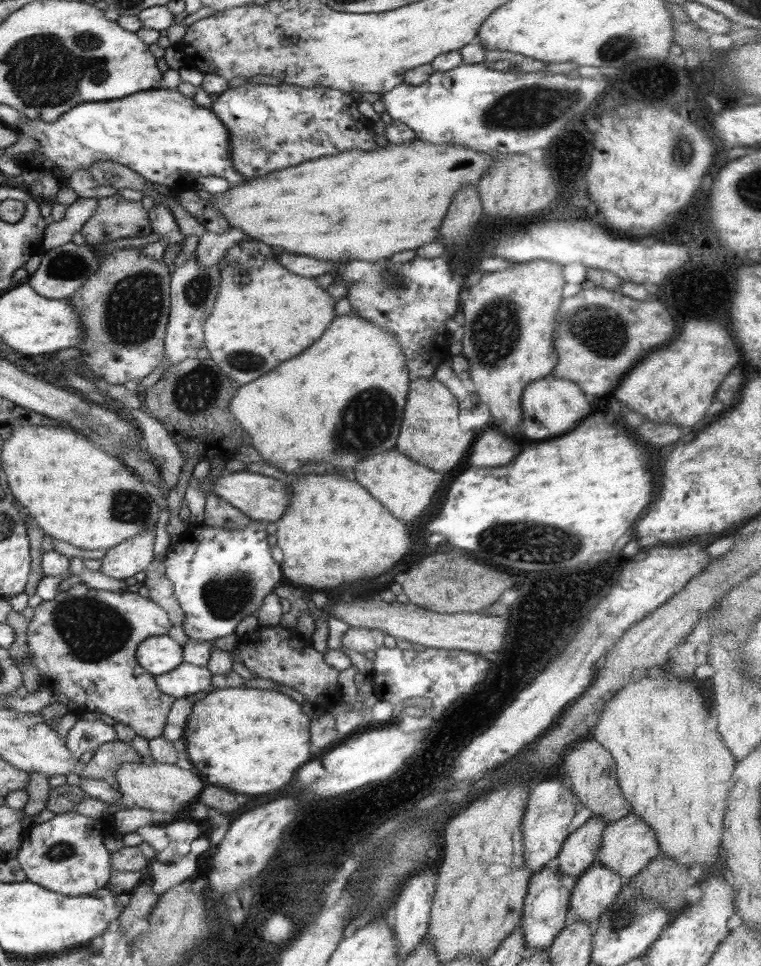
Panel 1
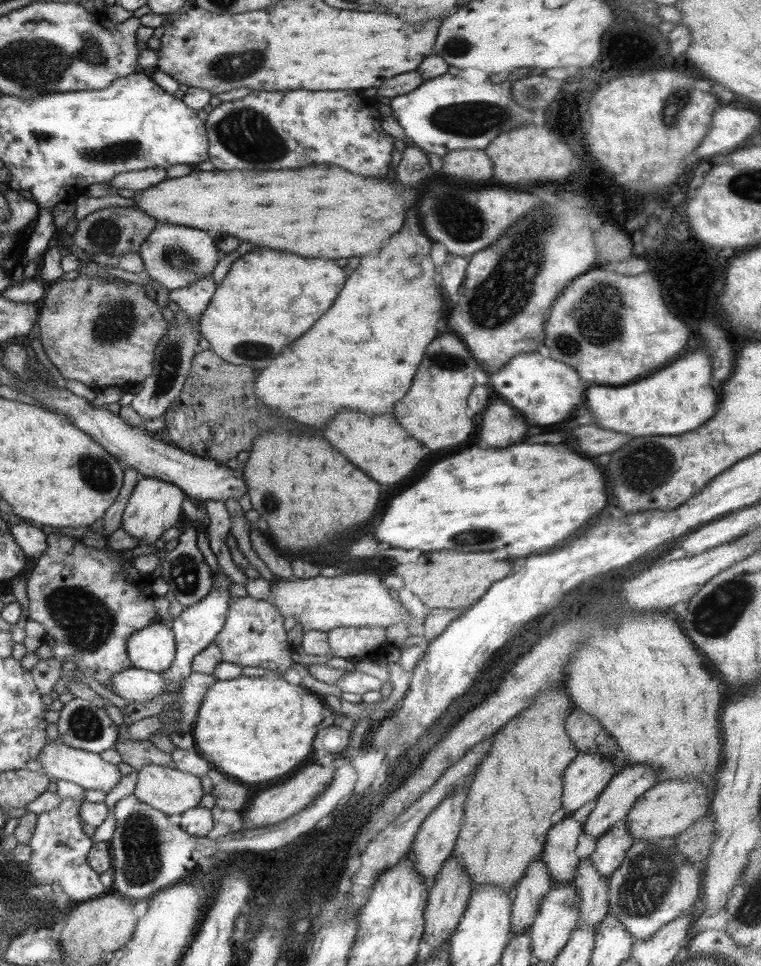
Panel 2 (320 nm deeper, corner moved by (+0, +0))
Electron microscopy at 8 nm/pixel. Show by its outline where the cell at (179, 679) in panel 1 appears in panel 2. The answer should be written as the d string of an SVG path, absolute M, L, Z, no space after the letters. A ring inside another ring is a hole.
M130 667L111 676L114 694L127 702L152 700L166 688L163 673Z

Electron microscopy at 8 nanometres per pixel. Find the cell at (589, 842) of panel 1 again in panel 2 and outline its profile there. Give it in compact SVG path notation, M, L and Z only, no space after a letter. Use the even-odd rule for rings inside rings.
M629 763L624 768L621 768L621 771L616 772L606 785L606 788L597 796L598 801L594 809L583 823L583 832L589 836L600 838L611 828L624 823L625 818L628 816L630 809L636 804L636 801L641 798L644 792L652 788L659 781L657 776L657 770L648 765Z

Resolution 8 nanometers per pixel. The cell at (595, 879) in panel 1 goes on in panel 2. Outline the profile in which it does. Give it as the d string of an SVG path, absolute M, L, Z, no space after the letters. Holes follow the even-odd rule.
M624 823L611 828L604 836L596 841L596 848L590 858L597 871L603 877L608 877L624 862L628 849L632 846L633 838Z

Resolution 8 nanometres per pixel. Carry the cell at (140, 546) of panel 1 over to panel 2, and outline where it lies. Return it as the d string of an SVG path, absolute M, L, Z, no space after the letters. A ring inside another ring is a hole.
M142 477L133 488L125 506L121 520L122 528L138 540L138 546L154 545L161 534L170 527L177 526L183 518L182 502L187 496L184 491L171 482L156 478Z

